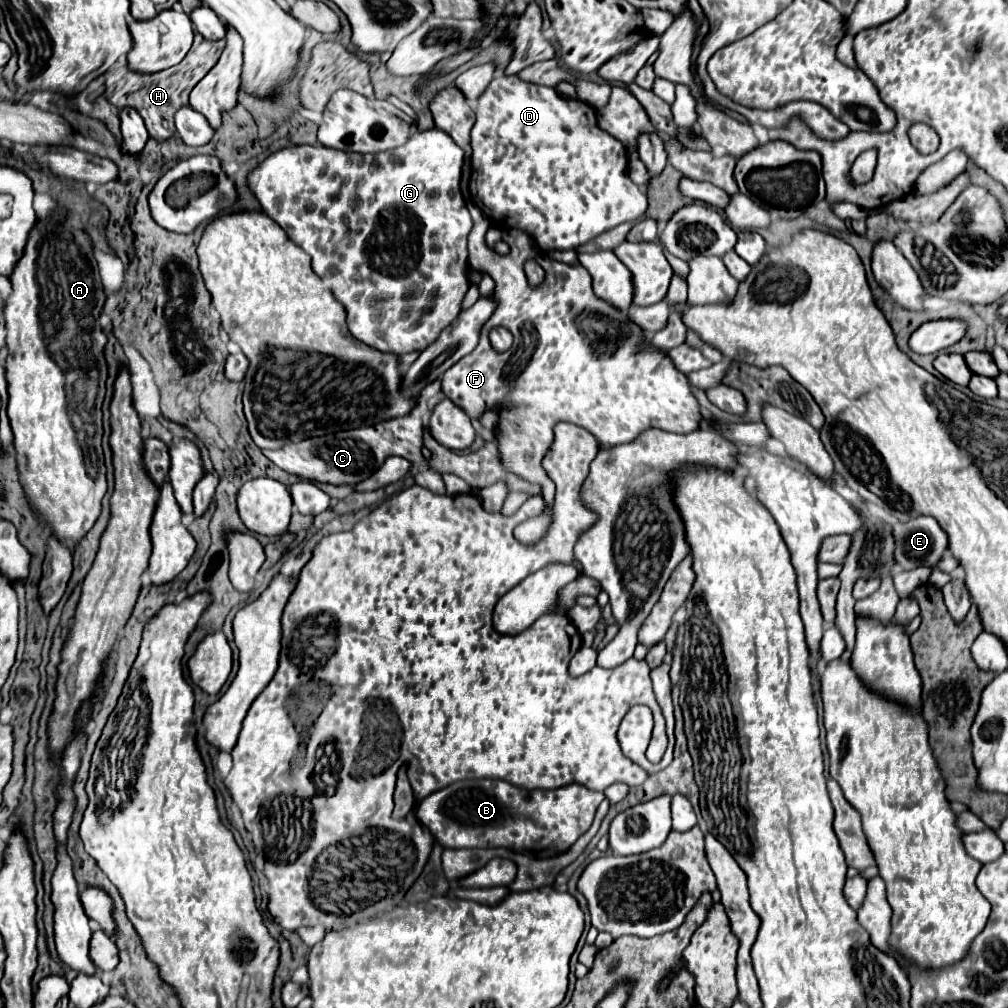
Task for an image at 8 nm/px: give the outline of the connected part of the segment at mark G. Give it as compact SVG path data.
M423 130L415 132L403 146L391 150L391 152L377 152L377 154L359 154L359 152L343 152L333 150L321 144L315 146L287 146L275 154L271 154L259 168L255 168L249 174L249 186L253 194L259 198L265 214L273 218L287 236L301 246L311 256L313 272L331 288L335 298L343 302L347 308L347 326L351 334L365 342L367 346L381 350L381 352L393 352L393 354L407 354L413 350L425 350L439 332L455 320L455 316L461 312L461 300L467 292L467 232L471 230L471 216L463 202L461 190L459 190L459 178L461 178L461 166L463 166L463 150L455 144L455 140L439 130Z

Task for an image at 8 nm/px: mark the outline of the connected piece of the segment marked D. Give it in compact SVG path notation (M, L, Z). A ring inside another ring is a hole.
M497 76L489 88L483 92L483 96L479 98L477 104L477 120L475 126L471 128L471 146L473 146L473 172L471 172L471 196L475 206L485 214L485 218L495 226L495 228L517 228L521 232L525 232L527 236L531 236L537 244L537 248L541 252L551 252L551 250L575 250L587 242L591 242L595 236L615 228L617 224L623 224L627 220L639 220L645 216L647 210L647 196L645 192L635 186L631 182L631 178L627 176L627 148L615 140L611 134L603 132L597 126L597 114L591 106L587 106L581 100L571 100L571 98L561 98L553 88L549 86L539 86L539 84L531 84L525 82L517 76Z

